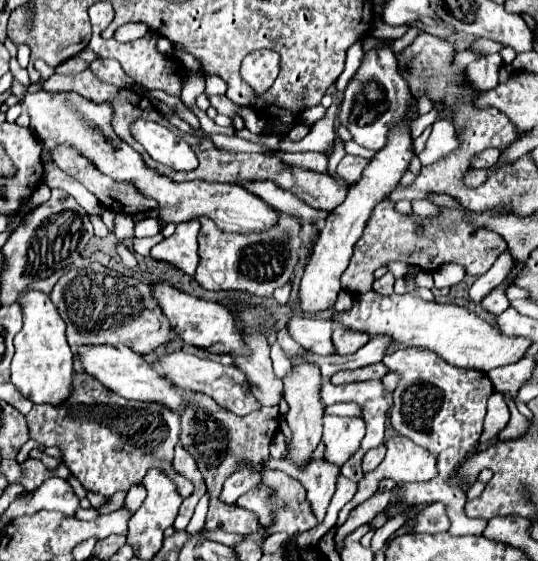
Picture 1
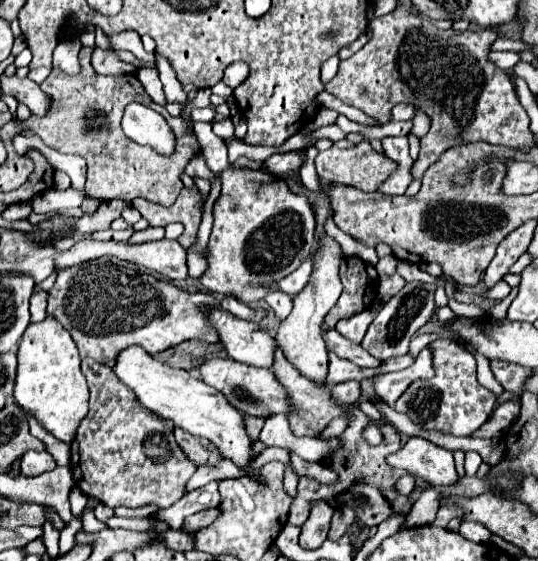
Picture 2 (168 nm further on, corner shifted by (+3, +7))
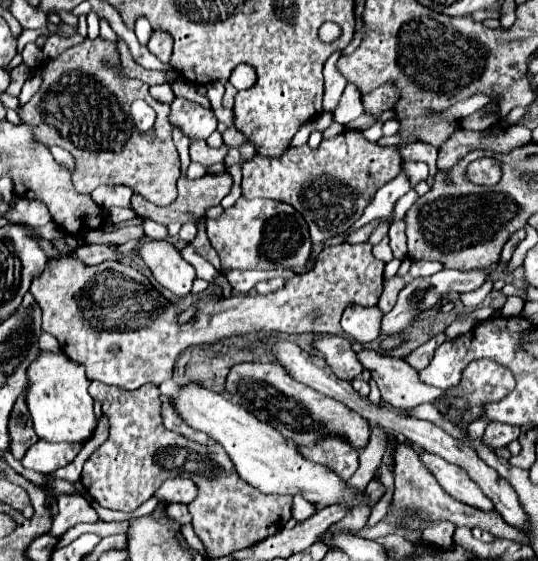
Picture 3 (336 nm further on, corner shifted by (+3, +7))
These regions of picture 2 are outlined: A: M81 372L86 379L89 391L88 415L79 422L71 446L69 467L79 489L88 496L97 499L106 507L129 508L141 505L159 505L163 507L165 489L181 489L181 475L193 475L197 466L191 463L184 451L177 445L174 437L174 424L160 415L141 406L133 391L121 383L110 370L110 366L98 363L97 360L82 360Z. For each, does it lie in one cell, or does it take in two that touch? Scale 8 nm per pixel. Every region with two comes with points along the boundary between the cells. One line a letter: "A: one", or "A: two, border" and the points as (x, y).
A: one

